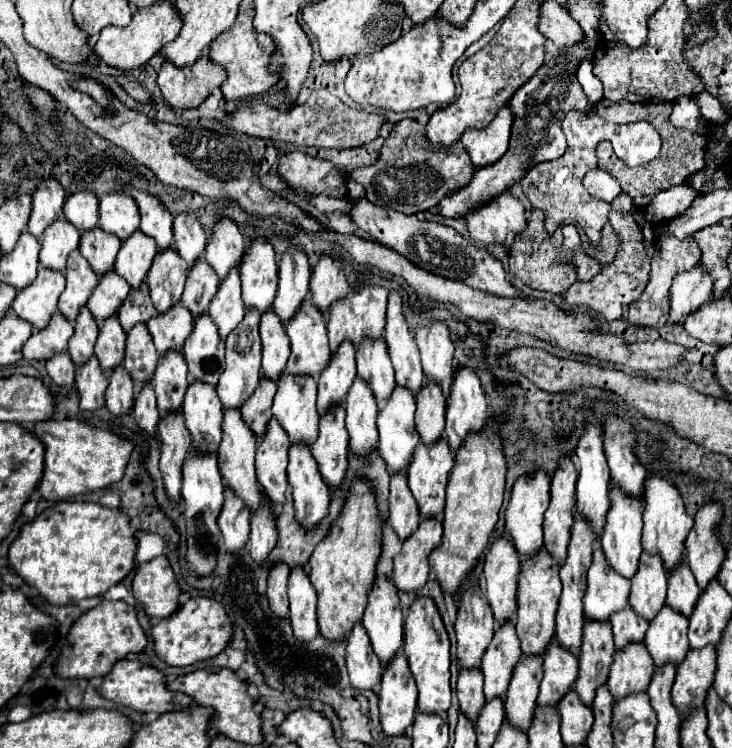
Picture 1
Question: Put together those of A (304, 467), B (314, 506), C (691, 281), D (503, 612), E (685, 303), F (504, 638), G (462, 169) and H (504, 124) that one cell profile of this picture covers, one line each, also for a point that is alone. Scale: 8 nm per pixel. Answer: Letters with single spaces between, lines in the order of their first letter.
A B
C E
D
F
G
H

